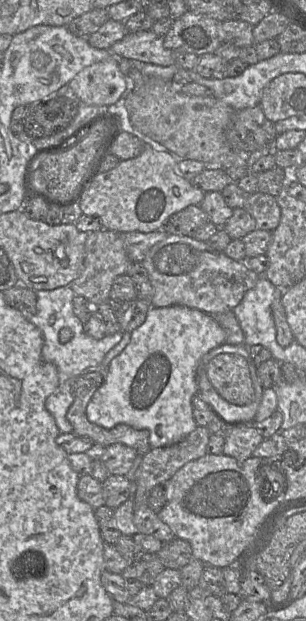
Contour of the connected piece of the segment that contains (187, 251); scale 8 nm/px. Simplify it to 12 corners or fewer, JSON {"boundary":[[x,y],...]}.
{"boundary":[[167,235],[141,264],[151,306],[232,311],[260,279],[207,242]]}

